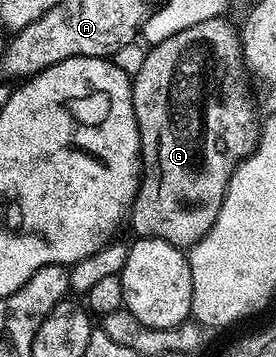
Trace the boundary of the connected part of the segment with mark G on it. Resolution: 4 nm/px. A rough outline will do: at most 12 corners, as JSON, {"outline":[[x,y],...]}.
{"outline":[[224,18],[131,77],[140,238],[194,245],[258,118]]}

